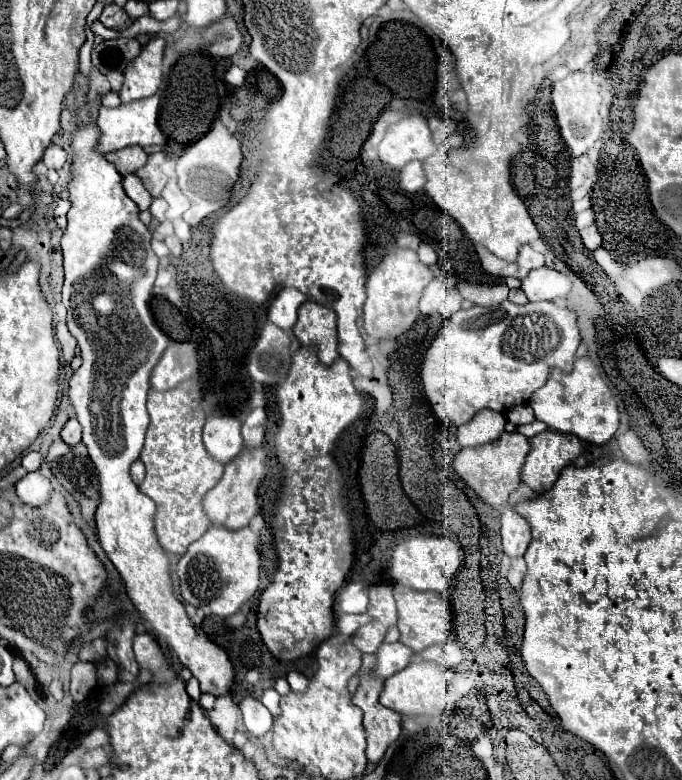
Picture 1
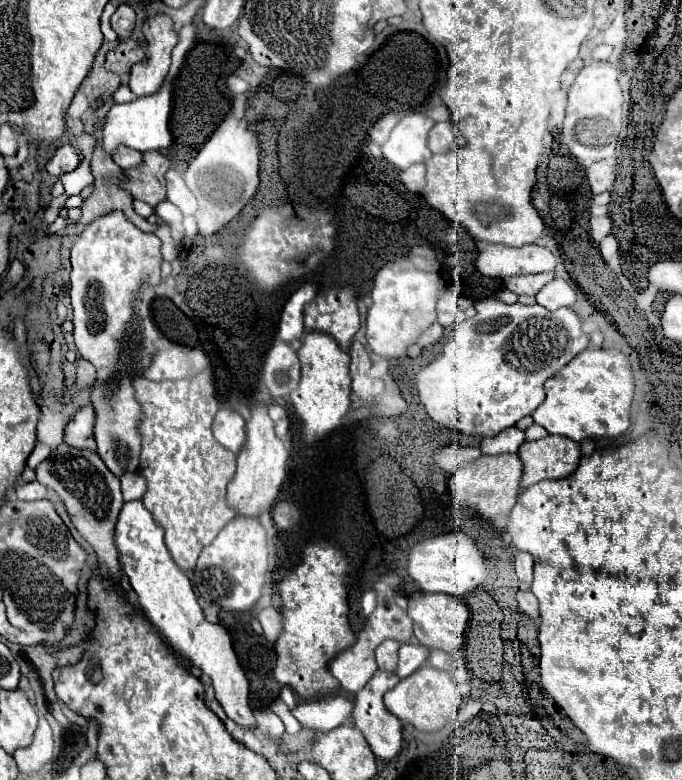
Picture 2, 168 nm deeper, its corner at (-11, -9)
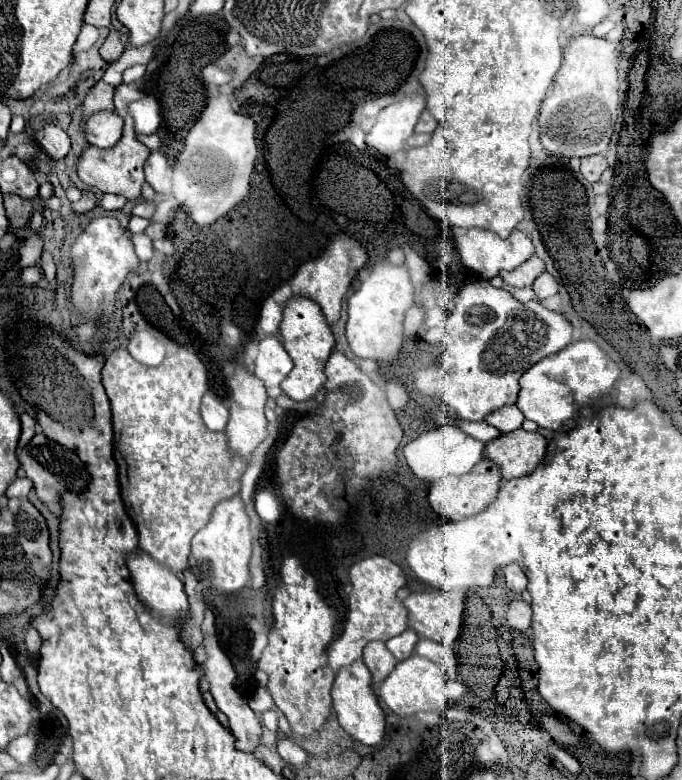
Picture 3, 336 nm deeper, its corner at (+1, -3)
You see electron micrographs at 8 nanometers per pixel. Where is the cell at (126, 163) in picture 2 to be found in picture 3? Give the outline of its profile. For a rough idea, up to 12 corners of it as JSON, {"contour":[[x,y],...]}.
{"contour":[[95,112],[83,126],[89,144],[113,148],[123,132],[115,112]]}

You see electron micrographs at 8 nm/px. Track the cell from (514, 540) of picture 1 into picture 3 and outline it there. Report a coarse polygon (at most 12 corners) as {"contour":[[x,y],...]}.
{"contour":[[517,564],[505,568],[507,588],[523,594],[527,576]]}

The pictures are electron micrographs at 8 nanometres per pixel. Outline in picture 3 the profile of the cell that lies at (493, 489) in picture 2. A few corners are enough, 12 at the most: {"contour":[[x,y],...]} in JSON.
{"contour":[[483,458],[433,484],[429,502],[449,521],[497,498],[499,468]]}

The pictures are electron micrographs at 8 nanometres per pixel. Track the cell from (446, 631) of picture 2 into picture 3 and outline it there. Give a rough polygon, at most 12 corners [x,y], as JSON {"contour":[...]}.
{"contour":[[411,592],[409,628],[443,646],[461,632],[465,594]]}

